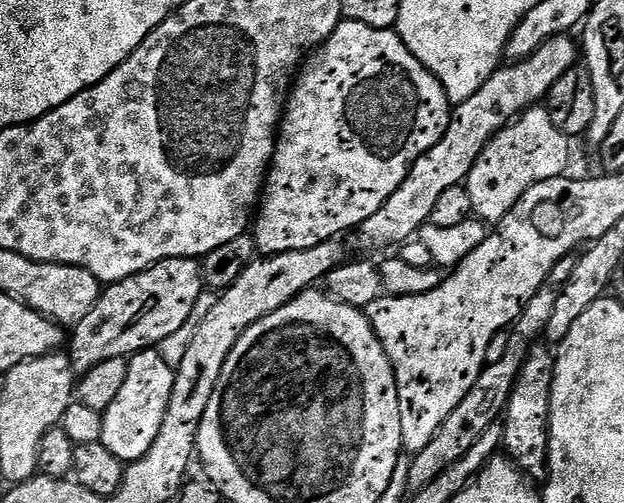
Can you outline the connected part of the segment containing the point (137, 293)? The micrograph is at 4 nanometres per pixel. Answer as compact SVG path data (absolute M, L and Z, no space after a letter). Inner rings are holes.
M165 259L155 267L141 271L139 275L109 284L99 294L92 313L88 313L84 321L75 323L72 328L74 336L71 339L69 336L68 339L70 364L75 372L85 373L100 365L100 361L126 359L138 351L157 348L158 344L172 337L172 333L176 333L176 329L180 329L188 321L188 317L192 317L192 309L196 309L196 301L203 293L202 268L196 259Z

